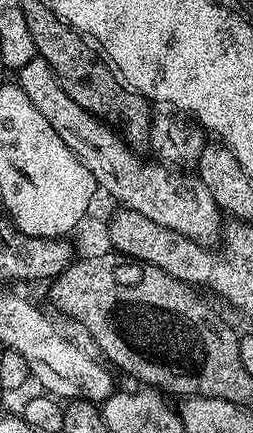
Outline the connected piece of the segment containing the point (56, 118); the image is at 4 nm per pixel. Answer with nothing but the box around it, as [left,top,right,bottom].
[16,57,223,245]

